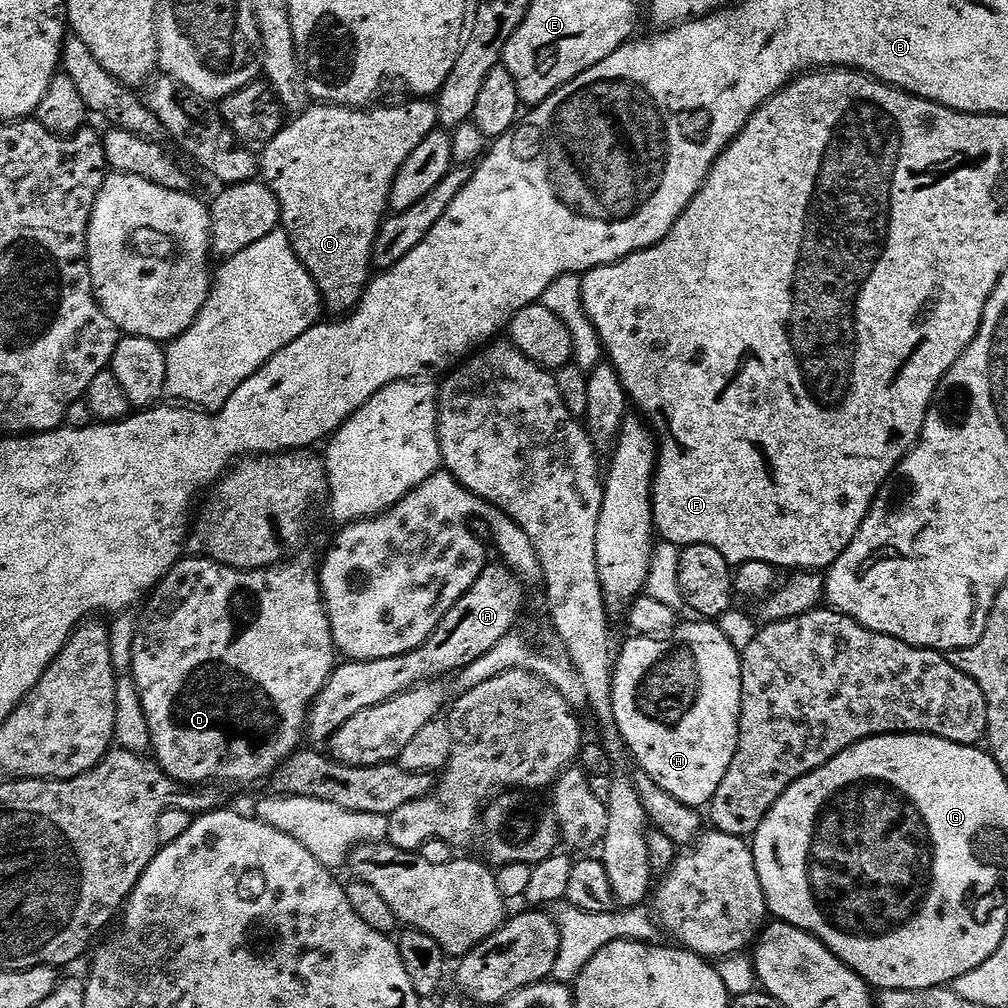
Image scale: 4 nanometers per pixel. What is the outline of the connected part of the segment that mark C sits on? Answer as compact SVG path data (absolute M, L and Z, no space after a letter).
M412 98L407 102L405 108L372 106L367 110L317 103L289 119L263 150L262 180L280 198L282 230L292 239L294 254L306 266L310 278L314 278L323 307L336 312L332 314L351 312L364 296L374 272L372 247L390 208L394 178L426 134L437 131L436 106L431 99Z

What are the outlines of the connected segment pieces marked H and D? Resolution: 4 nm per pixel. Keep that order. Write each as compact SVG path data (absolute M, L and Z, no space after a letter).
M693 619L693 624L677 623L671 632L663 638L654 636L633 635L619 649L616 657L616 669L612 678L612 698L616 729L625 749L632 751L632 756L637 760L639 771L650 774L666 794L674 794L678 802L686 802L686 806L703 809L714 798L718 786L722 786L722 778L726 778L726 770L730 770L730 762L734 762L734 754L738 750L738 734L740 733L740 715L742 714L742 666L740 665L741 653L730 644L720 629L719 623L705 622L703 619Z
M184 558L165 574L163 580L152 589L143 605L144 617L136 624L130 675L137 684L142 710L145 711L146 723L149 726L151 755L160 769L179 784L208 786L213 782L224 785L256 784L264 779L267 781L275 776L277 770L305 743L312 706L338 664L338 653L328 615L324 609L324 596L320 592L319 576L312 580L314 572L308 572L308 568L304 568L304 564L296 563L294 558L284 562L288 566L288 576L276 576L276 572L270 572L267 568L241 570L228 568L225 564L217 564L214 560Z

